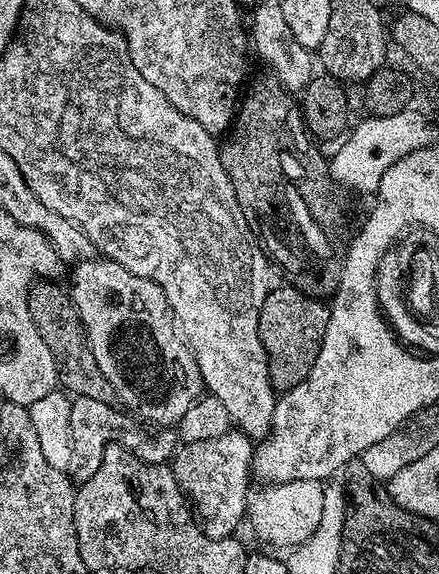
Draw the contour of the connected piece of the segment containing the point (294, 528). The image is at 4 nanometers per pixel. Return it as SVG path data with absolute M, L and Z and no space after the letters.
M296 480L286 484L274 484L250 491L247 509L247 524L257 531L261 540L266 540L273 548L292 550L315 534L319 518L323 518L323 494L325 484L320 480Z

